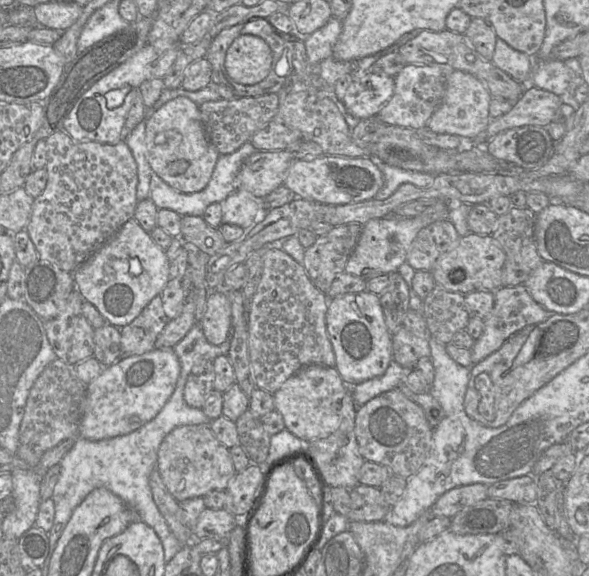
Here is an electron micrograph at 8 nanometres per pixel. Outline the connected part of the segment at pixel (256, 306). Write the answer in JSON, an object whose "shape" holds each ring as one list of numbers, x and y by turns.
{"shape":[[270,248,264,255,261,280,248,313,248,353,257,388,274,394,283,383,309,365,336,366,336,357,326,329,328,297,311,282,304,266,281,248]]}

